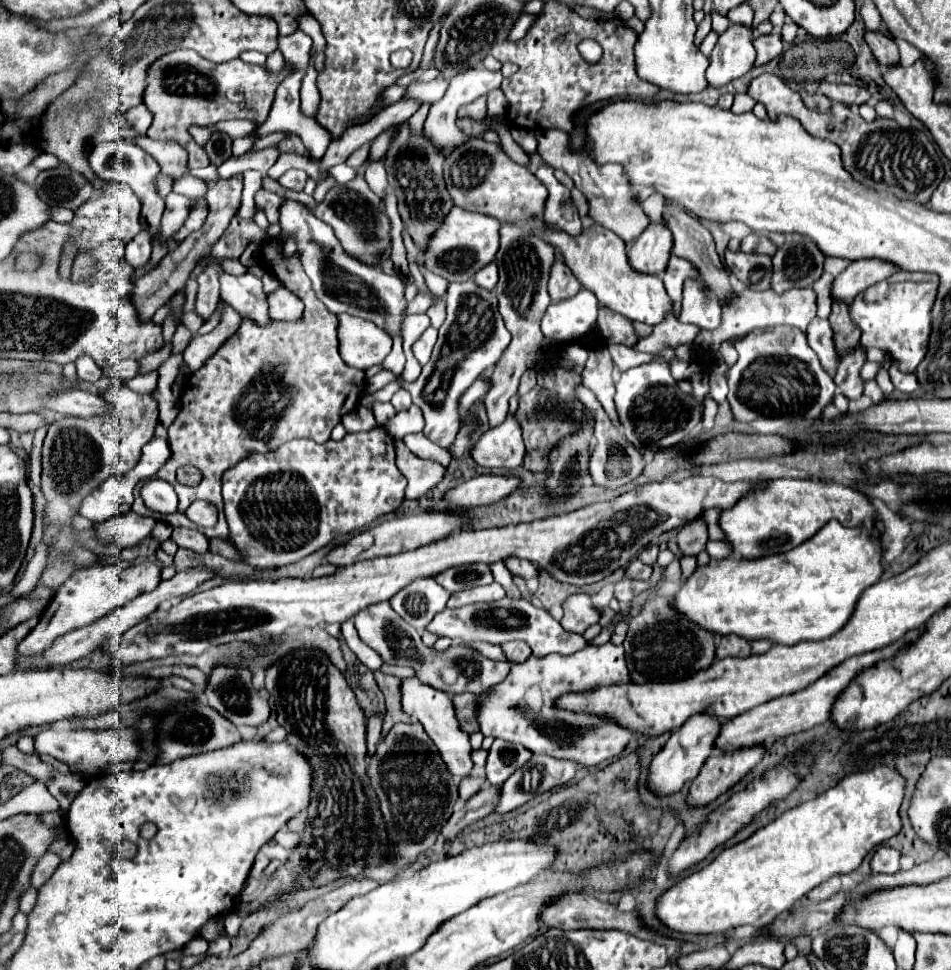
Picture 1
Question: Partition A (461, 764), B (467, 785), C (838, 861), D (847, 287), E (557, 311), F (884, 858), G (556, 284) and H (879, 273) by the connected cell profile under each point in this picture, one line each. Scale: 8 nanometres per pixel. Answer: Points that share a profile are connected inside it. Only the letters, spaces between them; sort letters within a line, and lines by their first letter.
A
B
C
D H
E
F
G

